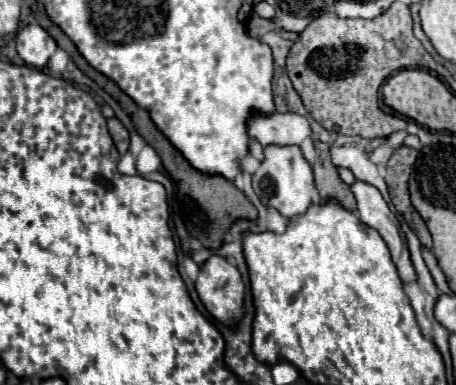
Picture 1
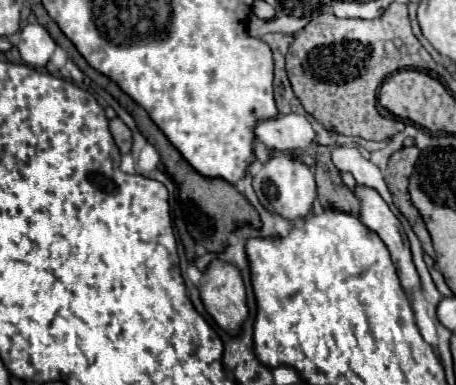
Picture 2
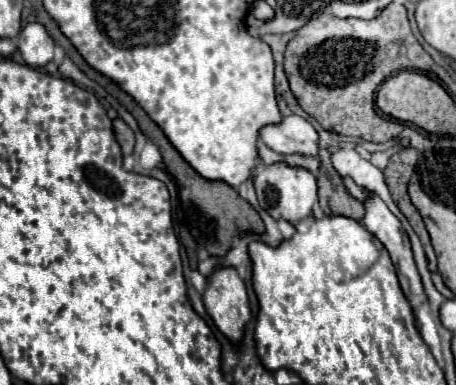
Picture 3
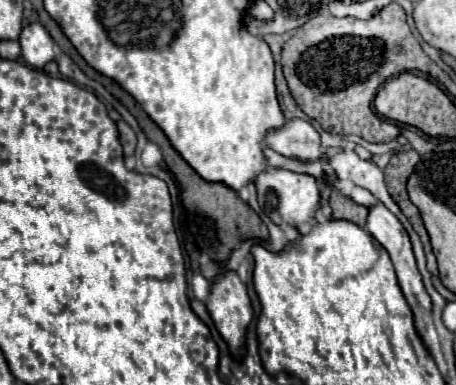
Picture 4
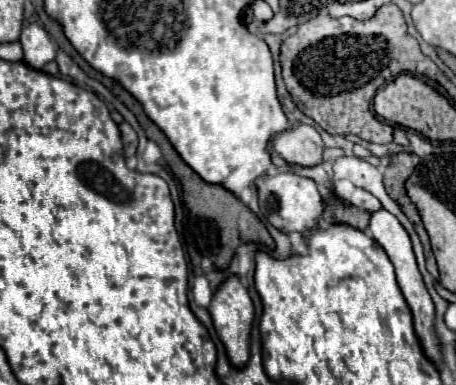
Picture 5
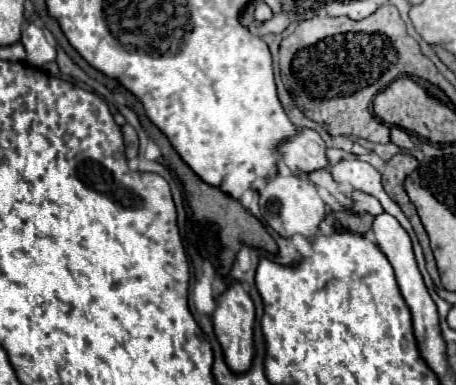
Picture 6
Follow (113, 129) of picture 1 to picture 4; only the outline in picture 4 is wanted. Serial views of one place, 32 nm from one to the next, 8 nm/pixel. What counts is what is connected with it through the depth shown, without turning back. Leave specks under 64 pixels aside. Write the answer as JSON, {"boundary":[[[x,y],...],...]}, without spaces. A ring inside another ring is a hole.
{"boundary":[[[120,120],[116,126],[118,126],[118,132],[120,132],[120,142],[124,146],[124,156],[132,156],[134,148],[136,148],[136,134],[134,134],[134,130],[124,120]]]}

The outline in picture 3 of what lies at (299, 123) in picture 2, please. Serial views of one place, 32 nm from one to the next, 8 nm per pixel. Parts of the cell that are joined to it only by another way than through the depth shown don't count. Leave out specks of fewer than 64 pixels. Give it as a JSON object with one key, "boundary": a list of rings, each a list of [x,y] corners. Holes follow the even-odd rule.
{"boundary":[[[288,116],[280,124],[266,126],[260,132],[262,142],[280,154],[318,156],[318,132],[300,116]]]}

